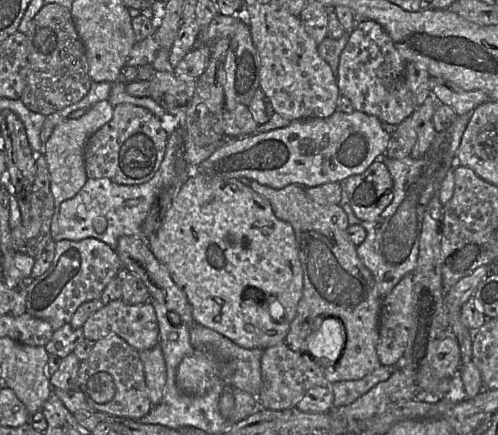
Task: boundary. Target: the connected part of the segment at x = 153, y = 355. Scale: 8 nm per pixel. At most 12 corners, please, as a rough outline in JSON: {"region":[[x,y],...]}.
{"region":[[160,345],[139,352],[152,406],[164,394],[167,370]]}

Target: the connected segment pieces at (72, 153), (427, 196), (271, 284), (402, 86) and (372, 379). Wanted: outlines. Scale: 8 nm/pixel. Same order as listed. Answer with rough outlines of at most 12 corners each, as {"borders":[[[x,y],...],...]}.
{"borders":[[[108,100],[58,124],[41,148],[56,217],[88,177],[84,148],[113,117]],[[471,113],[437,132],[419,159],[382,158],[393,198],[357,255],[385,297],[417,267],[423,220]],[[196,172],[147,244],[195,324],[283,343],[302,297],[293,228]],[[361,20],[335,72],[355,110],[399,125],[416,109],[406,61]],[[381,365],[360,380],[332,383],[334,407],[353,403],[392,368]]]}

